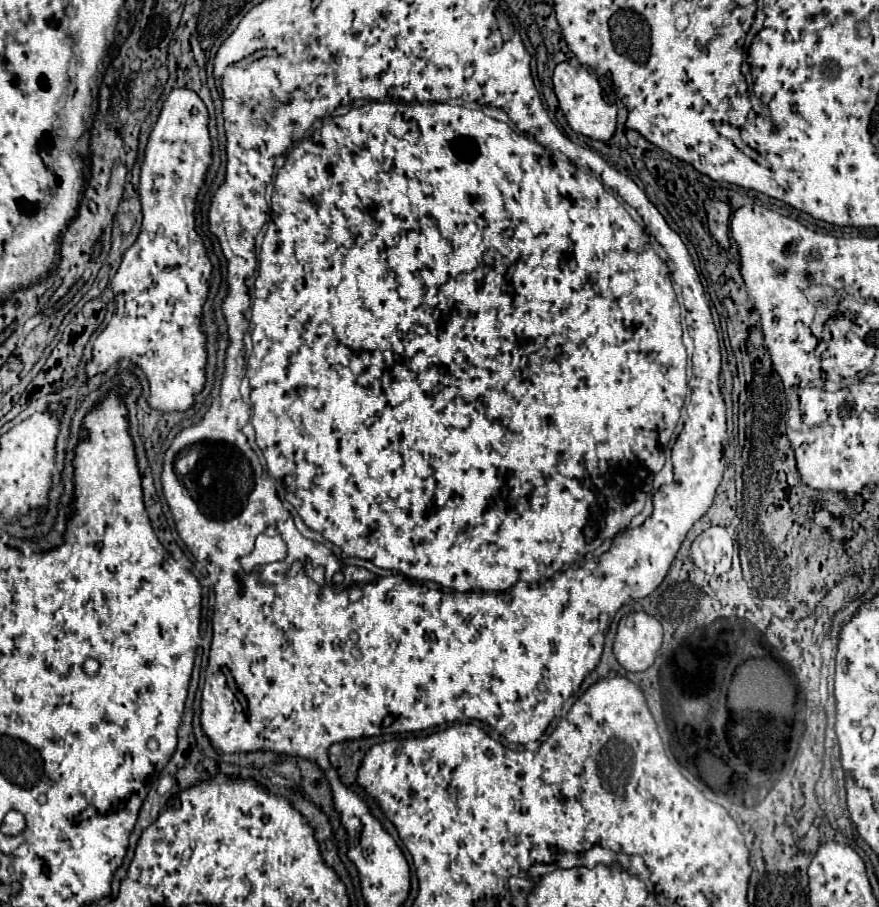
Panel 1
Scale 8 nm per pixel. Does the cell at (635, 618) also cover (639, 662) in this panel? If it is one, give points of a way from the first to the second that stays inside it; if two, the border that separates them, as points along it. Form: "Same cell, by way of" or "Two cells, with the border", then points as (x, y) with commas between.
Same cell, by way of (640, 632), (630, 657)

